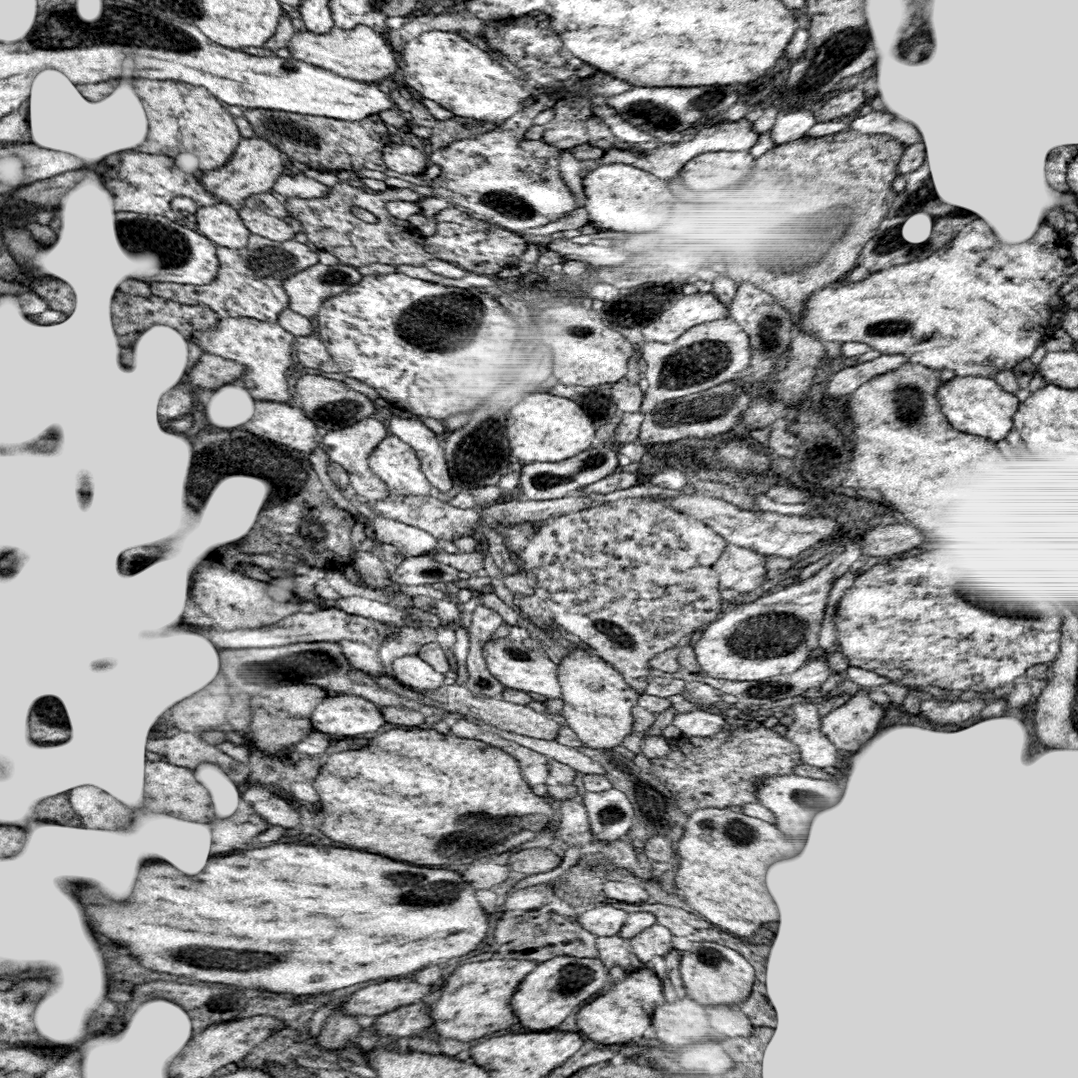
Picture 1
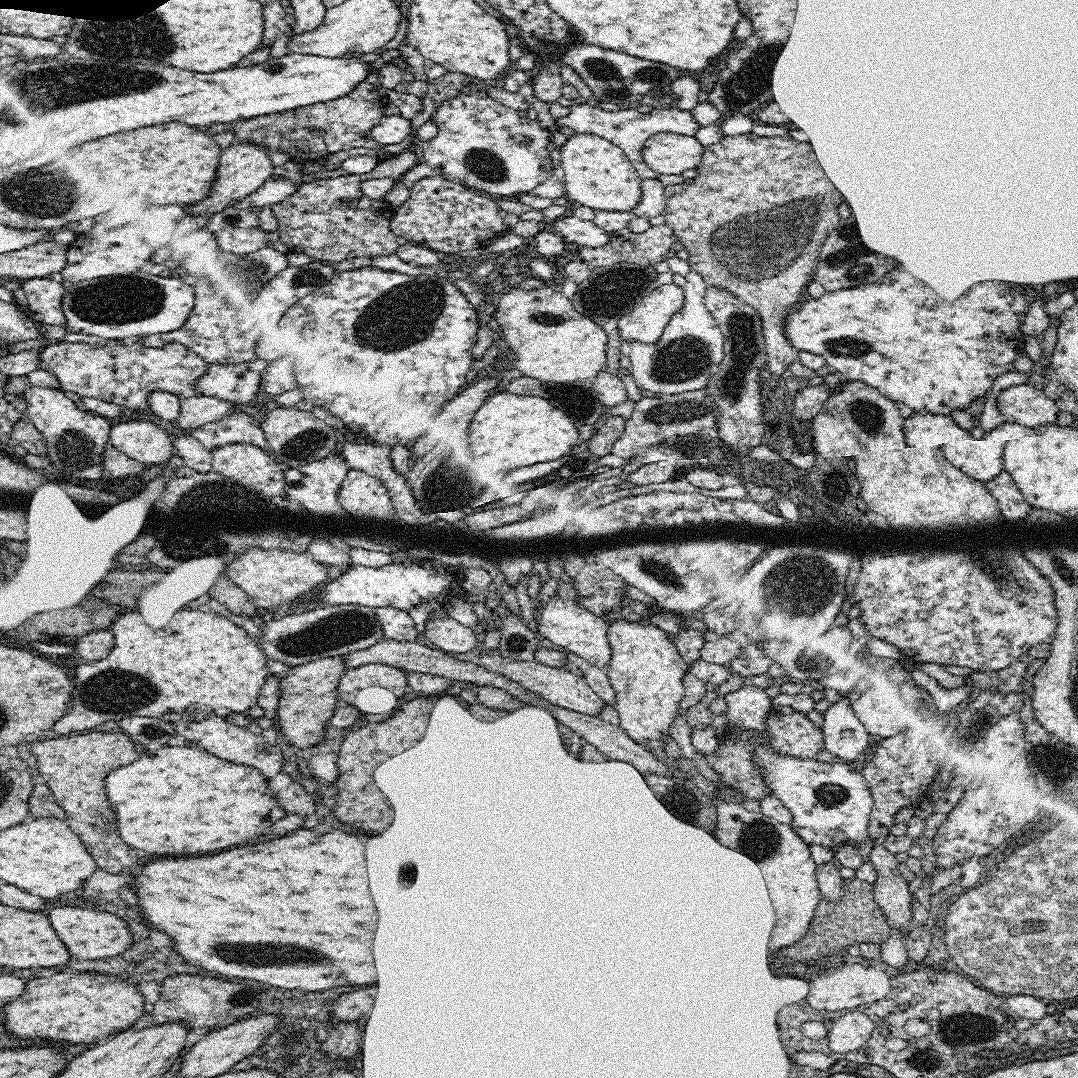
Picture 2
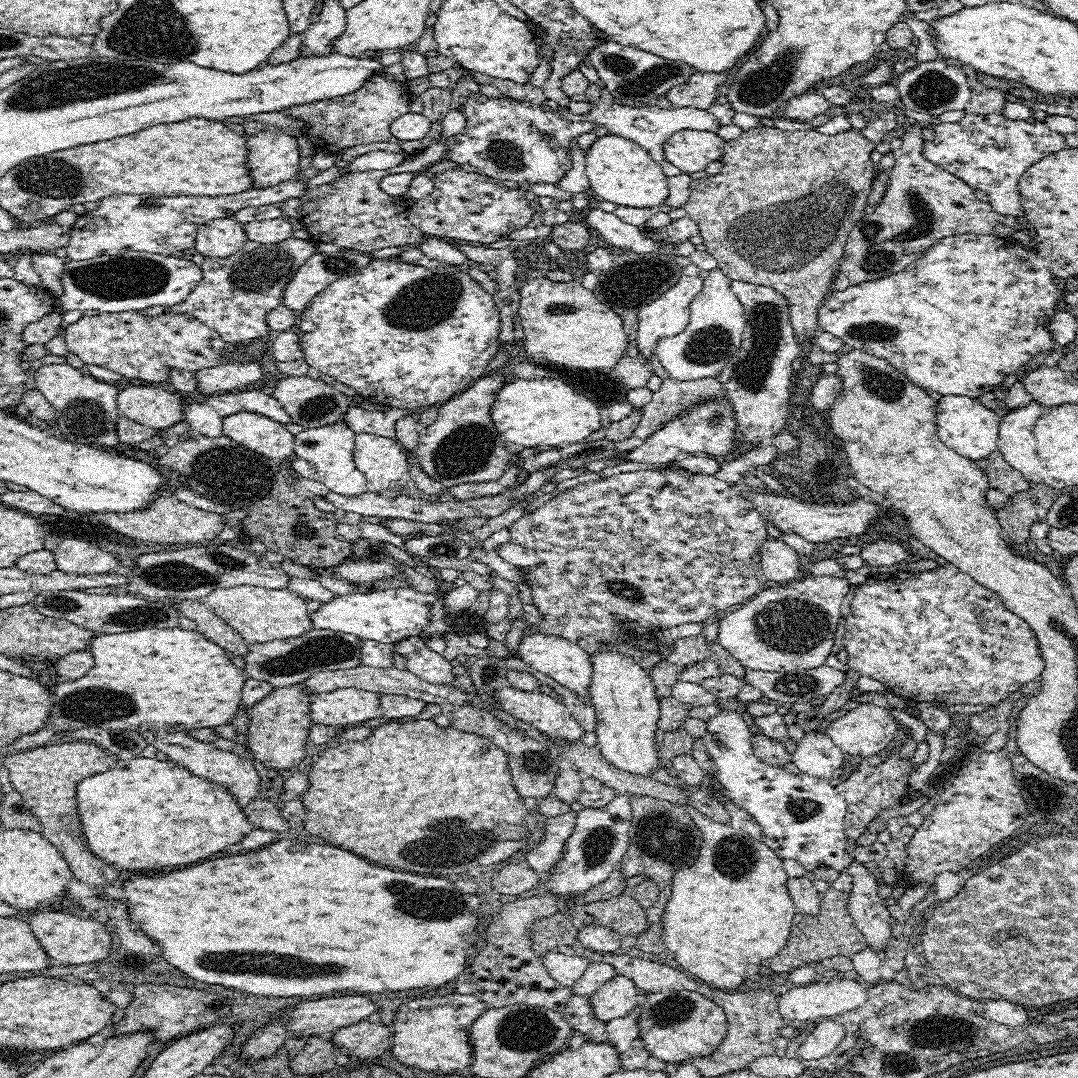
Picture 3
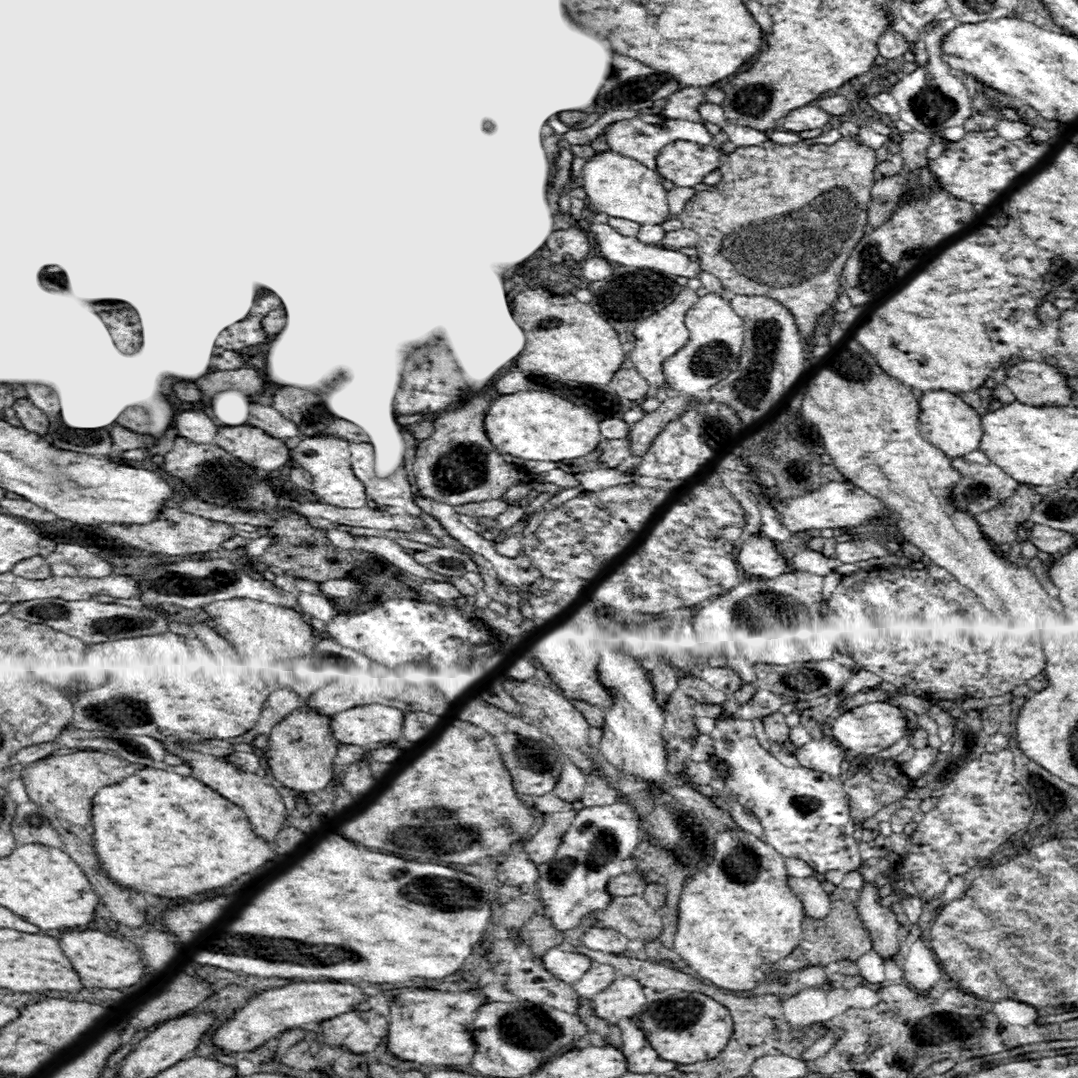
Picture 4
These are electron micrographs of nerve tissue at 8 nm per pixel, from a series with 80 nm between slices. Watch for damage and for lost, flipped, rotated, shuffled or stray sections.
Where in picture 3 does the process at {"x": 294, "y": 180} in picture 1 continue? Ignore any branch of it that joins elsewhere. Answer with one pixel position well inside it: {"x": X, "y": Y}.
{"x": 122, "y": 224}

